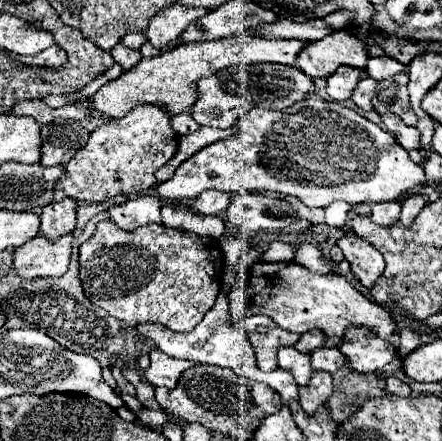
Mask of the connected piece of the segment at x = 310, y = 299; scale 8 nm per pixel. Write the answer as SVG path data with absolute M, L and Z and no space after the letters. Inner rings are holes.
M256 262L250 270L248 280L248 300L250 306L246 314L266 314L270 316L280 328L304 334L312 328L320 328L326 334L326 348L340 346L348 326L366 326L388 340L396 330L396 322L392 314L386 312L380 304L362 296L344 276L326 274L318 276L310 270L302 268L296 262Z

